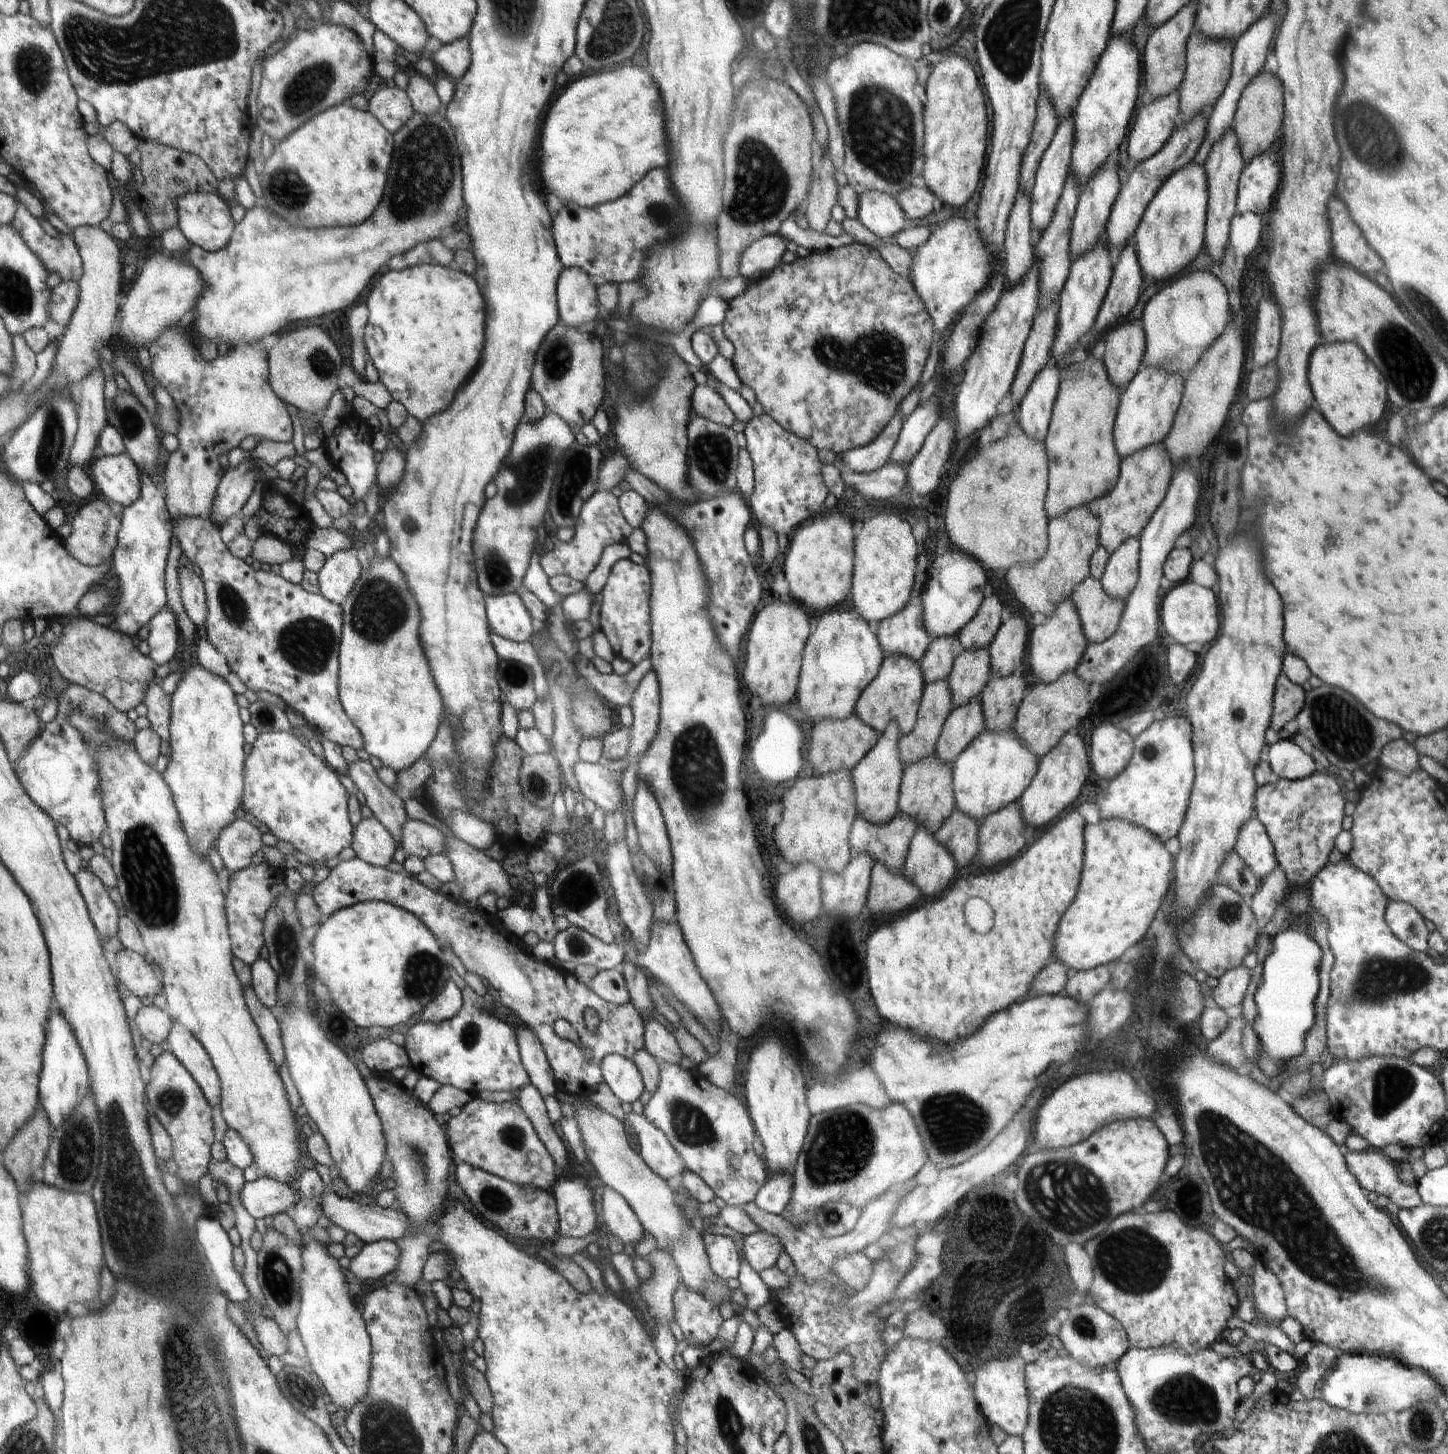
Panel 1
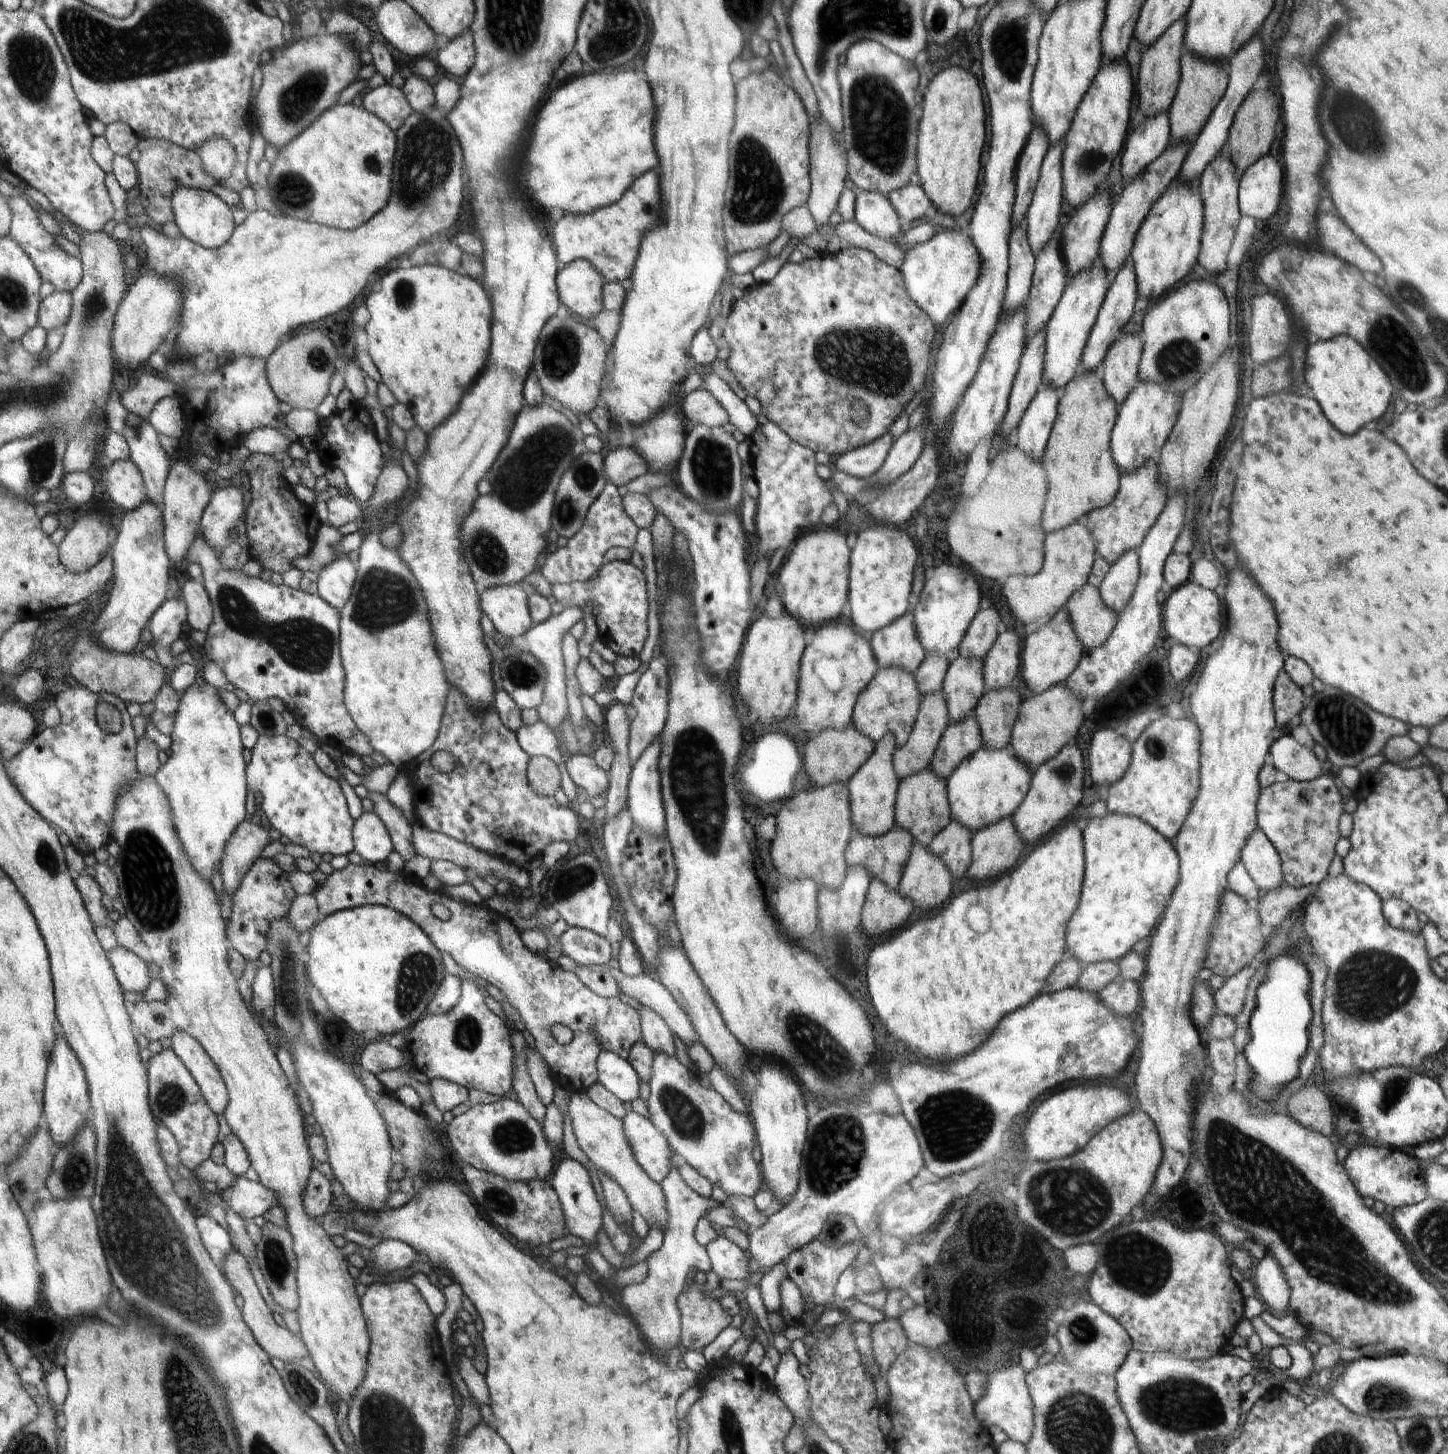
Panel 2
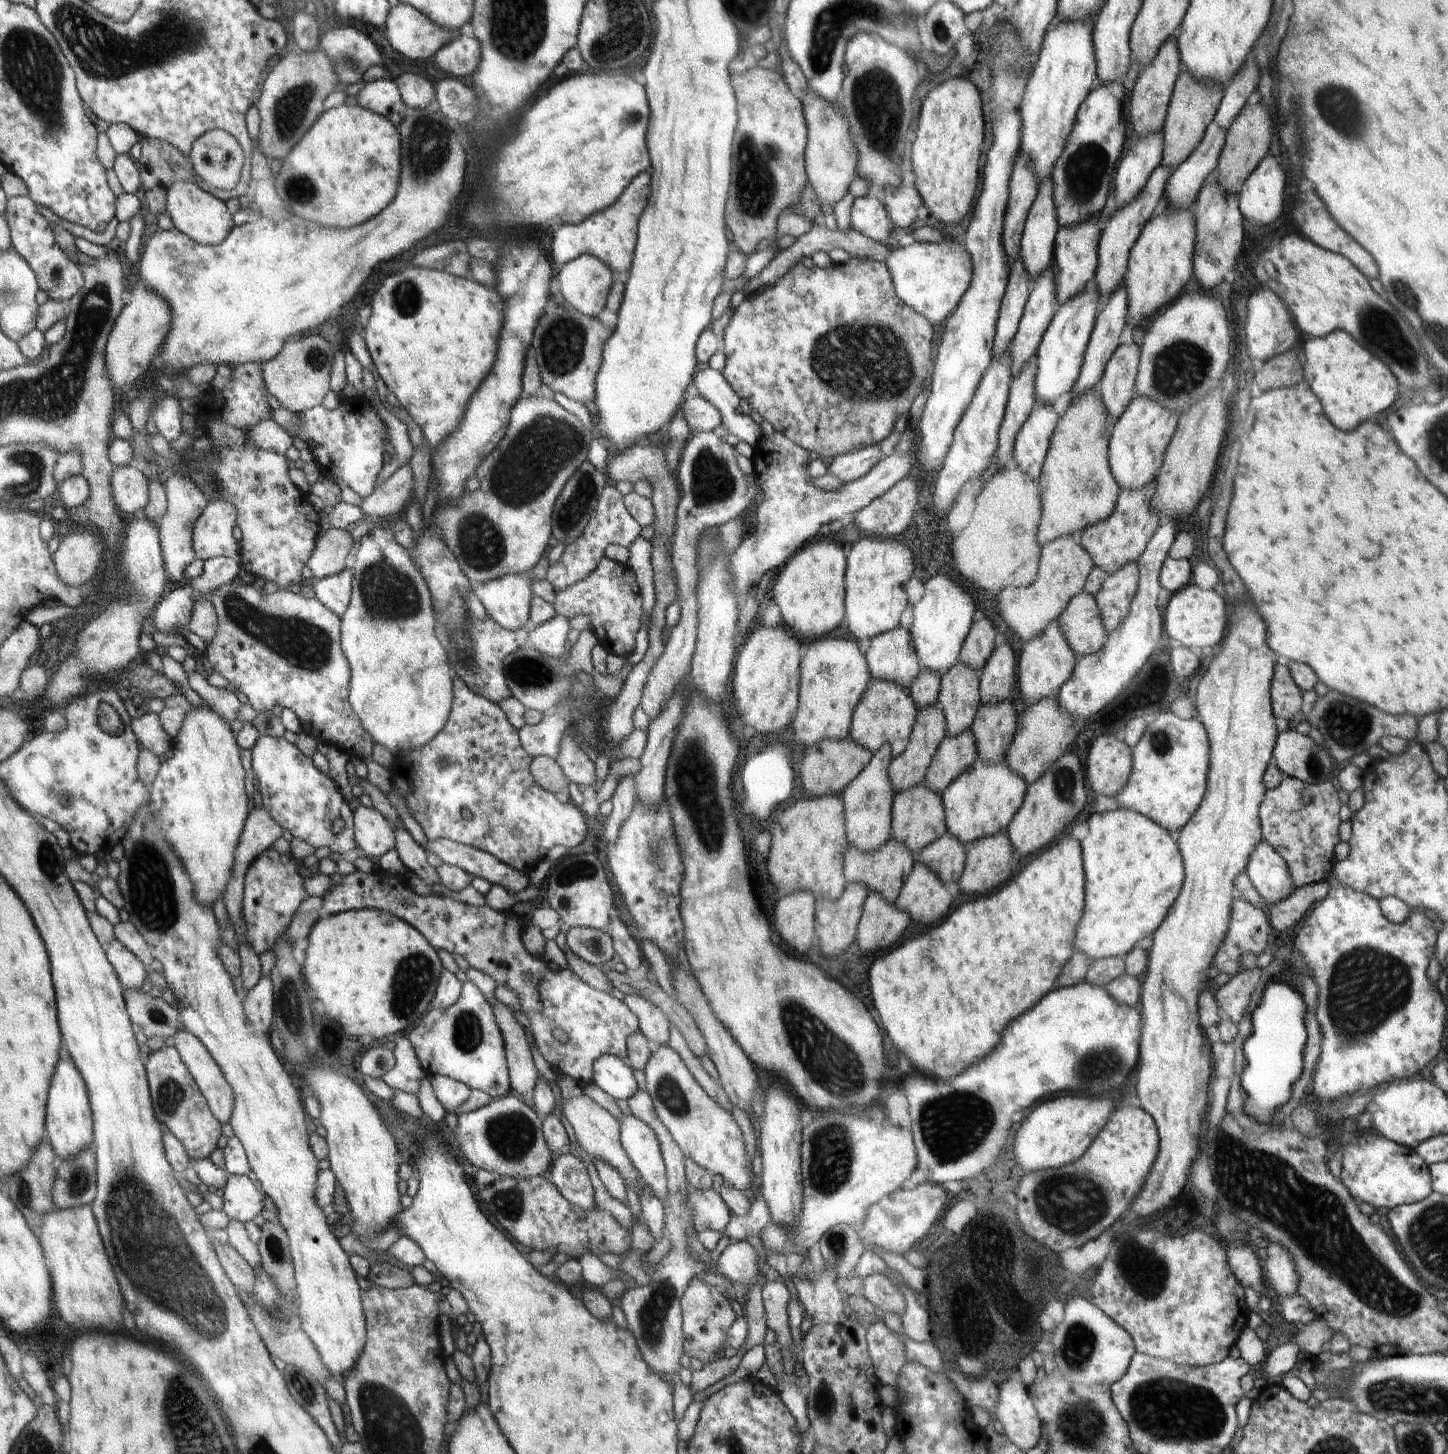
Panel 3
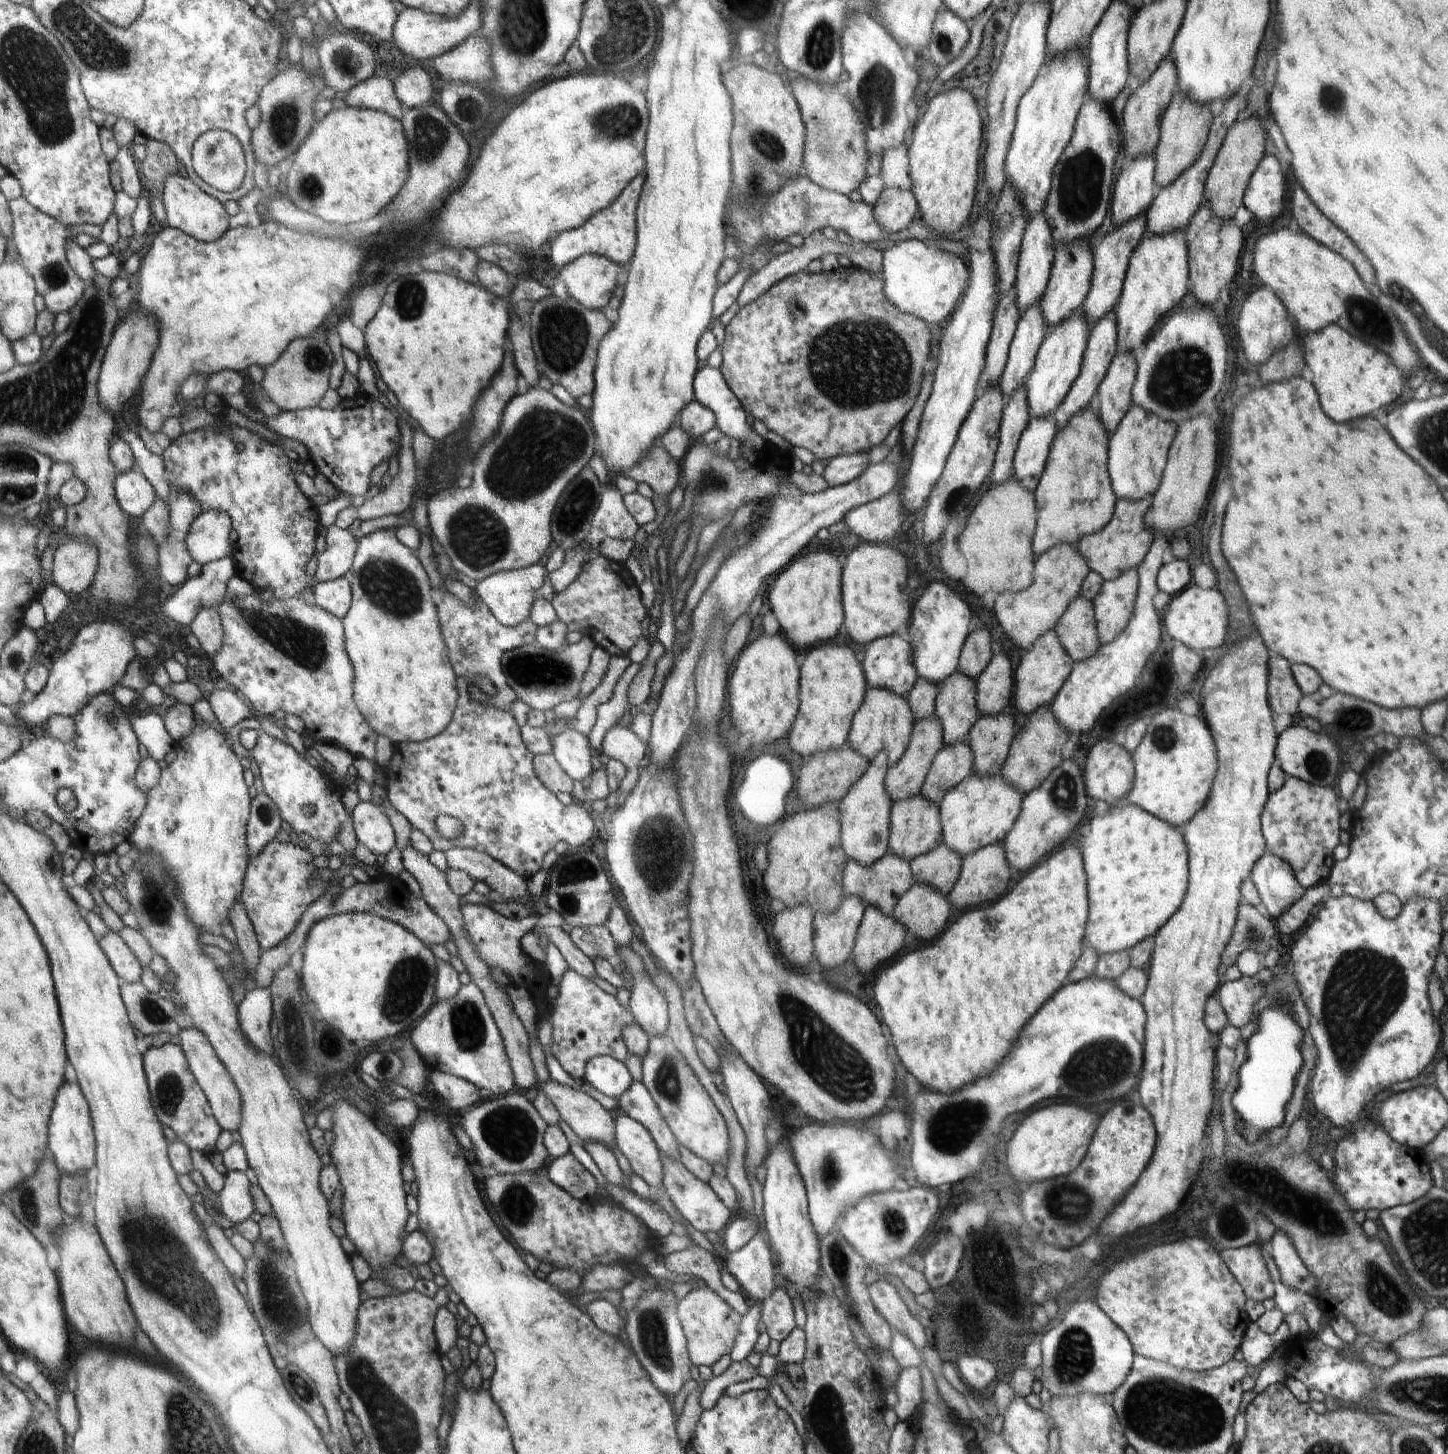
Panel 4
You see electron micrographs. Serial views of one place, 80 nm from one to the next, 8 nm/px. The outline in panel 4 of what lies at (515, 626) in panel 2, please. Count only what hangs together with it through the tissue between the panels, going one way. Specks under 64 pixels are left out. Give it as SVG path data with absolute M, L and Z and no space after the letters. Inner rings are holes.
M541 564L522 567L521 569L501 570L493 575L487 576L480 582L472 585L474 592L489 606L493 615L497 617L502 624L515 627L524 619L528 619L530 608L533 608L534 592L542 588L544 584L544 566Z

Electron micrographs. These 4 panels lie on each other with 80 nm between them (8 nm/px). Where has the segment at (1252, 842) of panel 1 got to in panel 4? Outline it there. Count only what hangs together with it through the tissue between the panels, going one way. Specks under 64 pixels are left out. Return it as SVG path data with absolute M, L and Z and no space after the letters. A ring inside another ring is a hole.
M1266 852L1257 860L1250 878L1259 892L1262 910L1274 921L1306 892L1290 864L1272 853Z

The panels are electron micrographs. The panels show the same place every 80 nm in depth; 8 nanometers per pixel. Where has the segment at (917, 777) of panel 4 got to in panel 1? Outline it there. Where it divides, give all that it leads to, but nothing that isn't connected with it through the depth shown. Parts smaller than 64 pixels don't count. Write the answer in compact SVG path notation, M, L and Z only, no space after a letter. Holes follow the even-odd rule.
M948 682L925 685L916 726L900 738L899 752L904 768L935 754L942 727L952 710L953 696Z

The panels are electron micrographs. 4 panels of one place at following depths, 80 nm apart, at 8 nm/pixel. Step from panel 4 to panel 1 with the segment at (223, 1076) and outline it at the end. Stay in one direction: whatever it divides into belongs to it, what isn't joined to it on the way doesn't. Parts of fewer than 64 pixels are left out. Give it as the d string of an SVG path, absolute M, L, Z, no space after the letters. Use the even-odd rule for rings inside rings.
M173 1023L172 1030L168 1036L169 1050L172 1051L181 1061L189 1072L193 1075L193 1079L201 1085L202 1092L210 1101L211 1105L216 1106L221 1102L221 1080L219 1079L217 1069L215 1068L212 1058L209 1056L206 1048L183 1024Z

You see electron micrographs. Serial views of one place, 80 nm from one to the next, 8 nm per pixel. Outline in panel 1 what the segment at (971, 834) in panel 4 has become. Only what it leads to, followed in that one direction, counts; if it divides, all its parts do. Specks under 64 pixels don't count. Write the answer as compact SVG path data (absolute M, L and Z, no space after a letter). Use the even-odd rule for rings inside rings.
M984 730L952 764L956 809L982 822L990 813L1016 803L1036 774L1040 760L1017 739L1013 730L994 733Z

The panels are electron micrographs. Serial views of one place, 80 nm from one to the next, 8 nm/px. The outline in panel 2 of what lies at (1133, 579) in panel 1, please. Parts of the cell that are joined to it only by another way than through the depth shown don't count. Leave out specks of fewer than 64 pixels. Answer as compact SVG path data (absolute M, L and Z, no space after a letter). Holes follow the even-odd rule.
M1126 551L1109 566L1102 584L1098 587L1104 604L1119 616L1130 602L1138 579L1137 551Z

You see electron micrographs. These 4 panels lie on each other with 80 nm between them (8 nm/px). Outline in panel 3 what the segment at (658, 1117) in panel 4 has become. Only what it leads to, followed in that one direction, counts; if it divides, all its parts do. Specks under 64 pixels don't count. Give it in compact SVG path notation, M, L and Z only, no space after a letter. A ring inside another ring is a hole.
M638 1088L638 1092L632 1096L630 1099L626 1099L628 1106L630 1107L631 1114L635 1117L646 1121L646 1124L653 1128L653 1131L657 1133L660 1140L662 1154L665 1159L665 1167L668 1169L668 1187L669 1191L667 1197L662 1203L664 1204L663 1209L665 1210L663 1227L663 1236L670 1240L672 1243L672 1250L668 1256L660 1262L661 1268L654 1274L650 1274L651 1280L647 1286L636 1286L634 1290L626 1290L623 1294L623 1298L620 1300L620 1308L624 1312L627 1320L628 1330L635 1336L637 1340L637 1347L641 1350L644 1360L652 1366L655 1373L660 1374L662 1378L666 1381L672 1381L672 1377L679 1374L680 1368L680 1358L682 1358L683 1352L683 1322L681 1317L681 1298L684 1294L685 1288L689 1285L690 1280L692 1280L696 1274L700 1272L708 1272L708 1268L700 1263L694 1262L689 1258L688 1255L688 1238L686 1235L686 1228L693 1229L693 1224L691 1221L691 1210L689 1203L687 1202L687 1184L685 1178L685 1158L677 1142L672 1138L670 1131L667 1126L662 1124L662 1121L658 1118L652 1097L648 1094L648 1091L641 1090Z

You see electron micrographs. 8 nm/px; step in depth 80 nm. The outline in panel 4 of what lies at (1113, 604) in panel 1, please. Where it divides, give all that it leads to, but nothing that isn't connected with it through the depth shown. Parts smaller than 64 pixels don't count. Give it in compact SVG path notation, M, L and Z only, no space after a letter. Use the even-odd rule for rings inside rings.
M1082 596L1069 602L1053 629L1074 663L1089 659L1100 646L1094 605Z

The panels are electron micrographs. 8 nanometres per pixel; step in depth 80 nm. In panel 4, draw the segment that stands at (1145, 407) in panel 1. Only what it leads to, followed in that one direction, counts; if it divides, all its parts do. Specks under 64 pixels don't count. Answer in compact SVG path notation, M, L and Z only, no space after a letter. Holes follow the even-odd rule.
M1136 405L1126 412L1109 438L1107 452L1107 469L1118 499L1149 503L1161 483L1177 427Z

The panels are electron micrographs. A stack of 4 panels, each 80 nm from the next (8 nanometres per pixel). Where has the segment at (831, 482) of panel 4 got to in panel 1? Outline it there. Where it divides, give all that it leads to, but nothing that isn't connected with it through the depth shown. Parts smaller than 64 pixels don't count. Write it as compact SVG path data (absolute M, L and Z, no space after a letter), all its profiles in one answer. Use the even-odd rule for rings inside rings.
M899 409L899 413L893 416L892 422L884 428L872 443L850 449L840 458L854 472L871 473L877 471L888 462L889 456L892 454L892 450L900 436L902 426L904 425L902 425Z

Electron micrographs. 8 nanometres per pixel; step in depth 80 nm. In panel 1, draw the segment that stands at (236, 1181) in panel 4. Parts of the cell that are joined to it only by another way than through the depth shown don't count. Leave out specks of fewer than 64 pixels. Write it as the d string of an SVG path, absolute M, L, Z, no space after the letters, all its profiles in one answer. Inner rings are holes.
M261 1174L258 1180L246 1181L240 1190L240 1203L255 1220L269 1219L276 1214L284 1213L298 1200L300 1193L294 1186L288 1186Z

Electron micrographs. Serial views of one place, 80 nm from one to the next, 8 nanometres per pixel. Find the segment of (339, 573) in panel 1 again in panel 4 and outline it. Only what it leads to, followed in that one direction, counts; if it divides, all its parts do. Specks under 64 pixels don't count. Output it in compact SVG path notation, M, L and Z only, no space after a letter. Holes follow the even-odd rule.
M343 577L316 583L312 589L316 605L342 620L352 608L352 585Z

